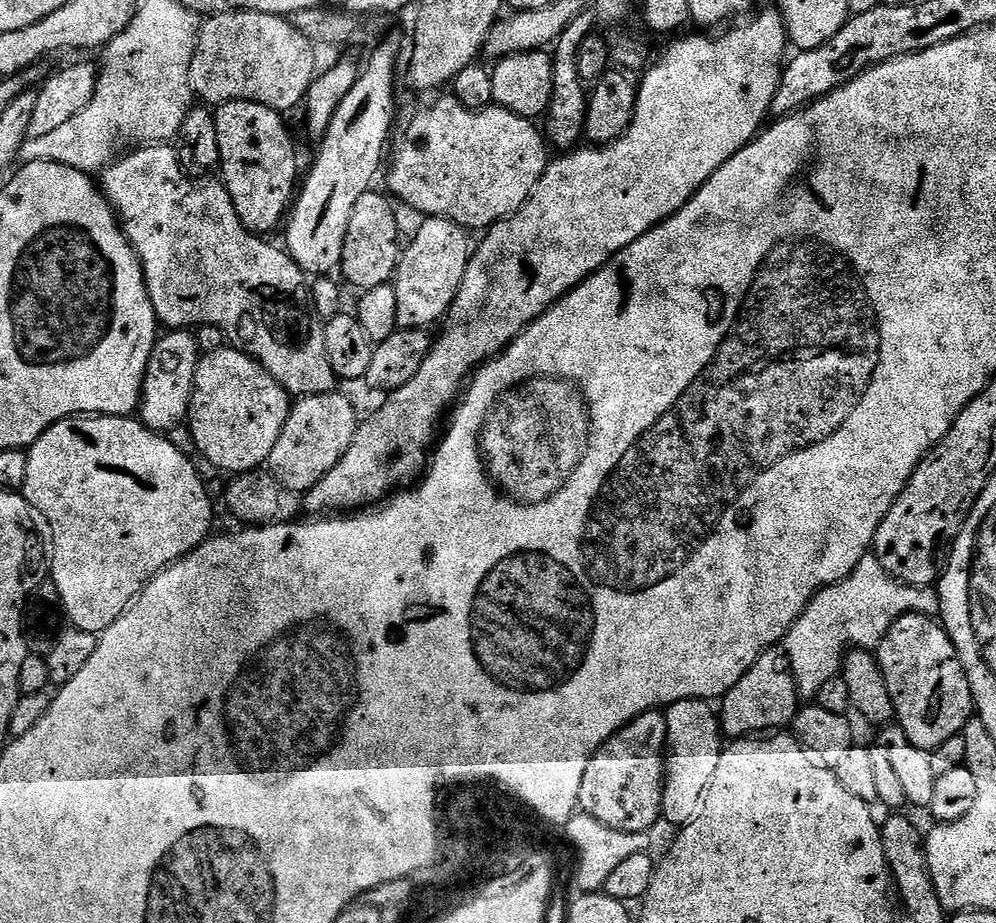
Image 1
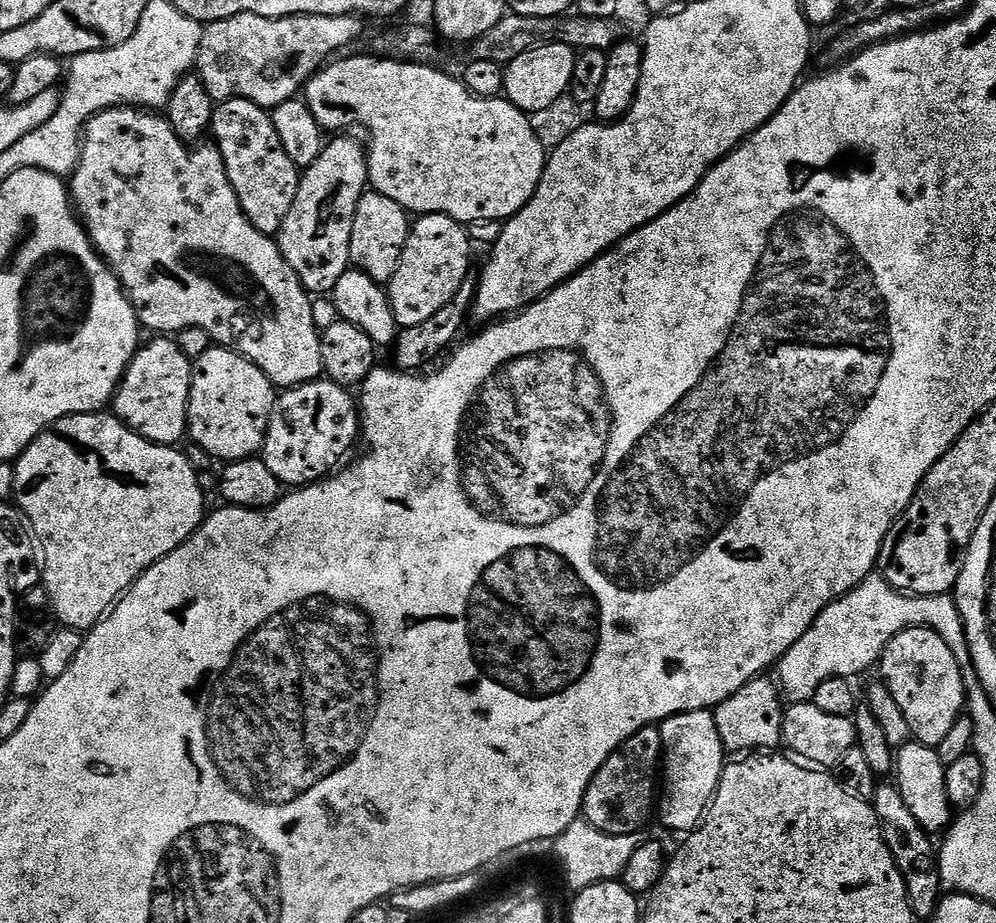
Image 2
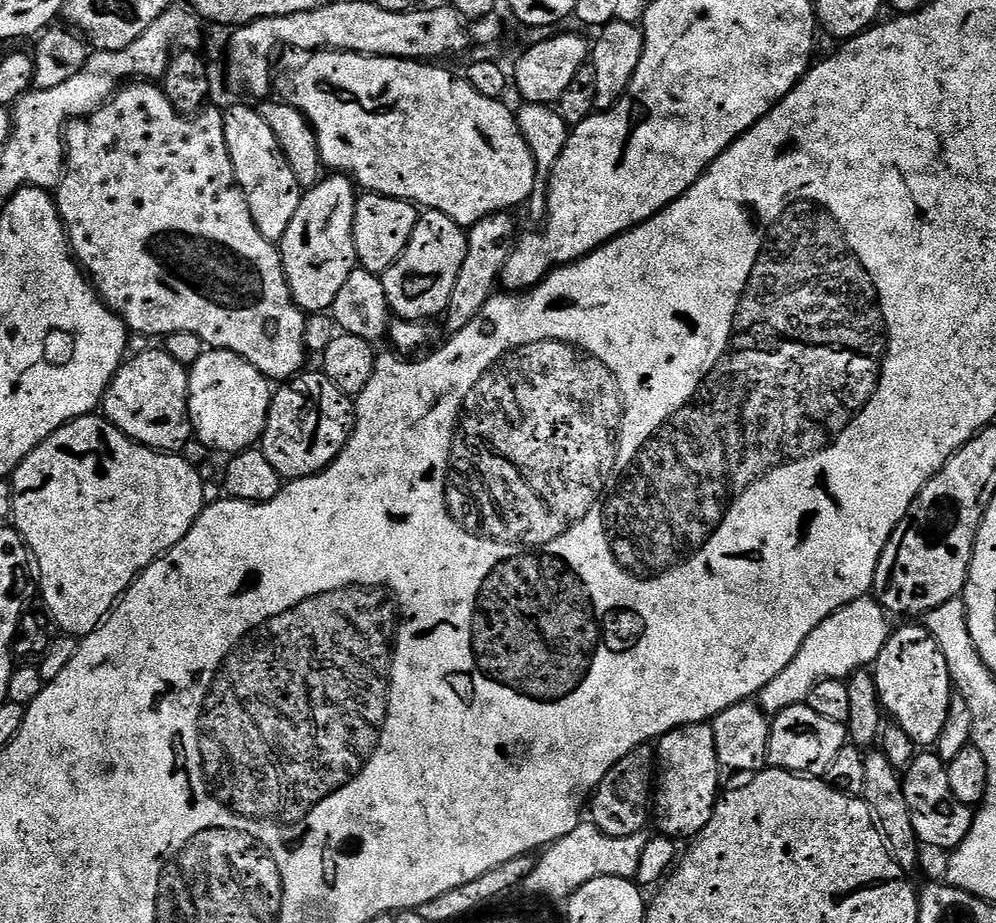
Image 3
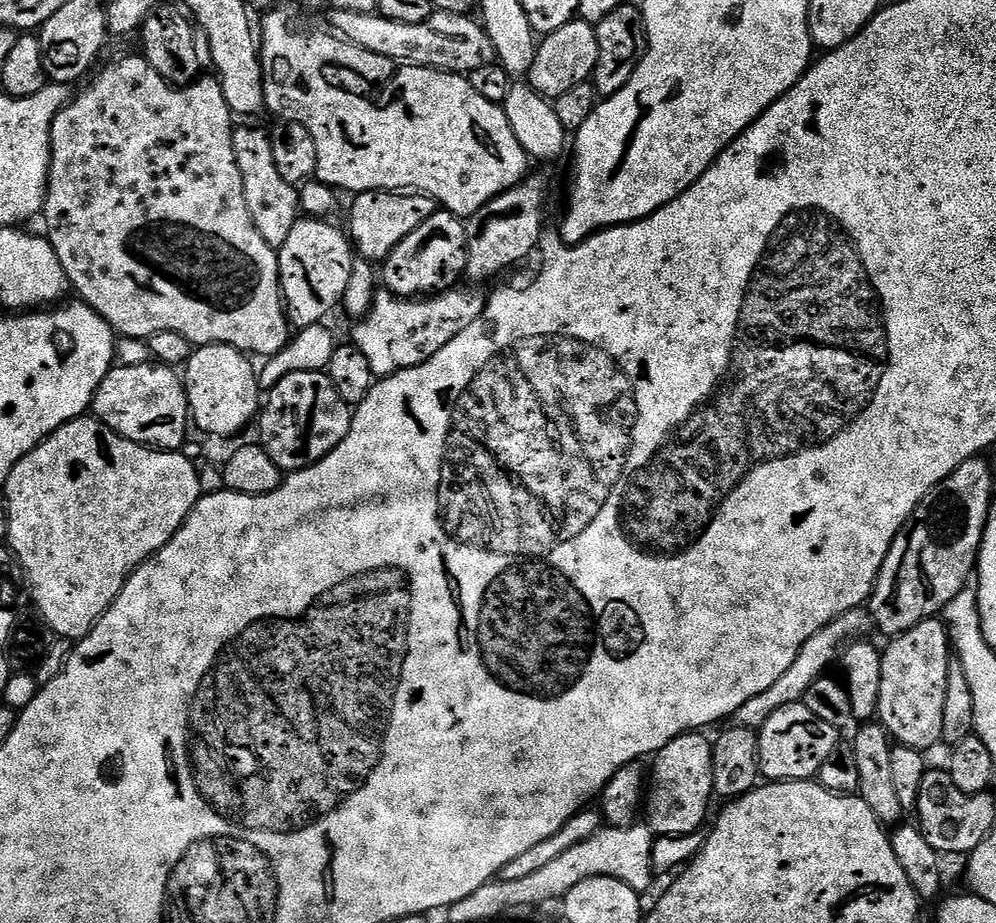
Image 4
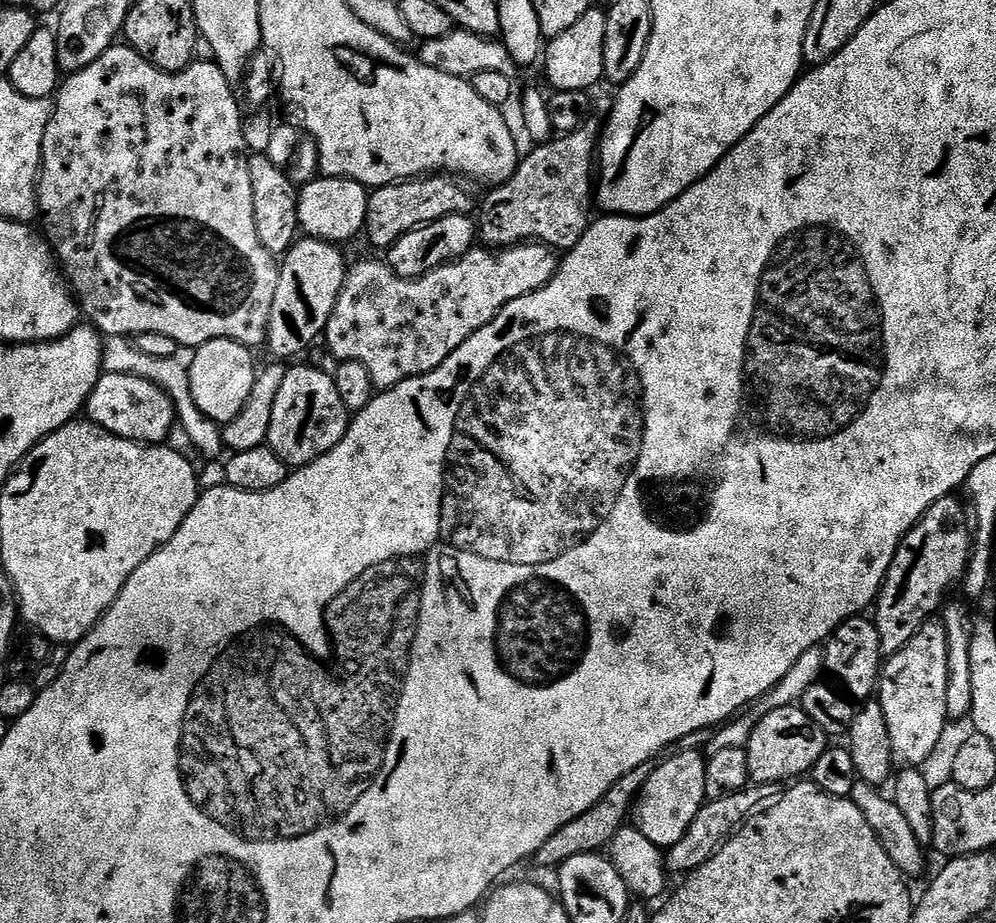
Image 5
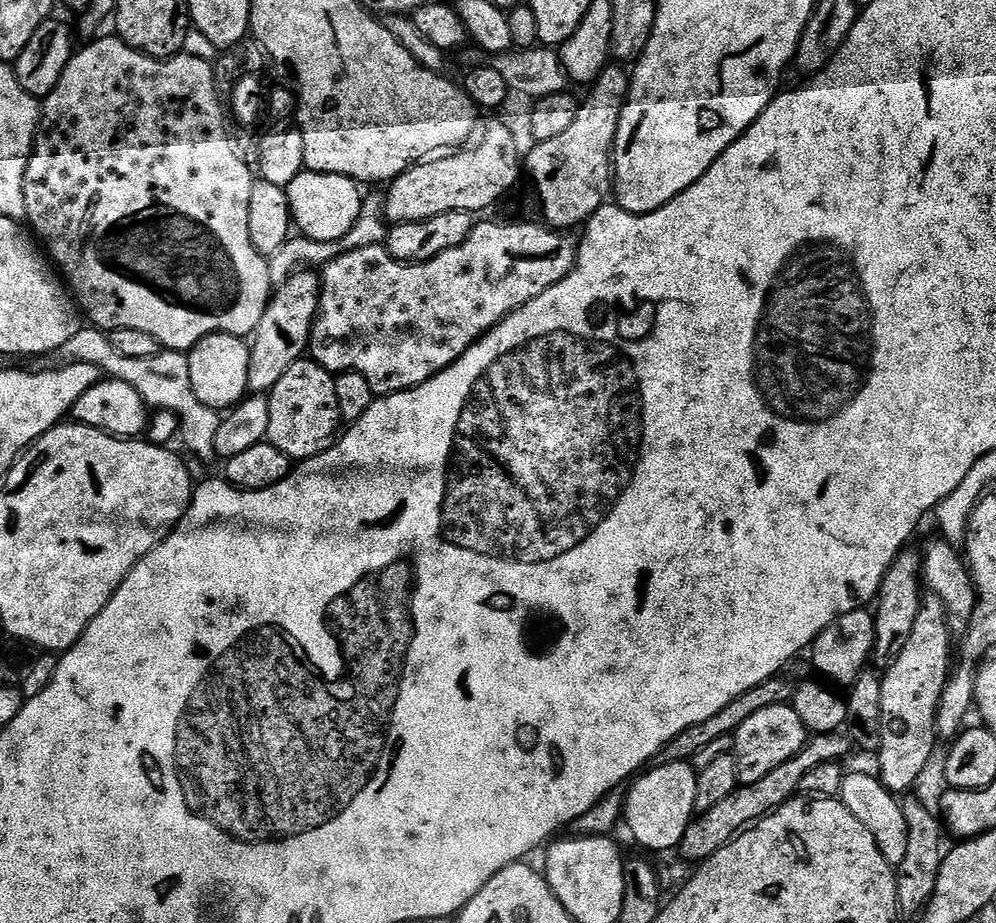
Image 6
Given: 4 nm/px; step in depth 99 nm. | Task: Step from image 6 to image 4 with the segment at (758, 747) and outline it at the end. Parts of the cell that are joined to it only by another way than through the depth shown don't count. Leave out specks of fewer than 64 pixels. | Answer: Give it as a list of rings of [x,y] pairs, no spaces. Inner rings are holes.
[[[803,702],[790,706],[782,706],[782,710],[774,710],[770,718],[758,730],[760,742],[760,774],[765,781],[777,780],[811,780],[819,777],[822,762],[841,743],[840,733],[834,730],[822,718],[810,714]]]

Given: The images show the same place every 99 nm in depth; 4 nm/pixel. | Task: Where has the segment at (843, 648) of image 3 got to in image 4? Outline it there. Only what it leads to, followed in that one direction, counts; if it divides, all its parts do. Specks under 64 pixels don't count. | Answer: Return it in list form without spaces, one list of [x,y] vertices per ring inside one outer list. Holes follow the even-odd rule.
[[[860,610],[848,612],[845,616],[838,617],[837,620],[831,620],[825,628],[818,630],[818,634],[814,634],[814,638],[810,638],[810,642],[806,642],[806,646],[798,650],[798,658],[790,662],[790,670],[786,670],[786,674],[782,674],[782,678],[778,678],[778,682],[774,682],[770,690],[758,694],[758,698],[750,698],[750,702],[746,702],[736,711],[735,727],[759,730],[770,718],[770,714],[774,714],[774,710],[782,710],[782,706],[790,706],[803,701],[806,690],[810,690],[810,686],[814,686],[814,682],[827,673],[824,671],[827,670],[828,664],[837,663],[845,641],[867,633],[864,632],[867,628],[870,628],[869,617]]]

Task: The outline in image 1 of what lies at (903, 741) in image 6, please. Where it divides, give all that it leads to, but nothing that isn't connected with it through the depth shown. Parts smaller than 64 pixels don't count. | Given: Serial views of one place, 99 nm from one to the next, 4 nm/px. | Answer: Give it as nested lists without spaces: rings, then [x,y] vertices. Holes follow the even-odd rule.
[[[906,612],[890,626],[874,655],[896,707],[895,719],[914,746],[931,752],[942,746],[946,738],[963,733],[974,716],[972,691],[966,670],[943,623],[928,614]]]

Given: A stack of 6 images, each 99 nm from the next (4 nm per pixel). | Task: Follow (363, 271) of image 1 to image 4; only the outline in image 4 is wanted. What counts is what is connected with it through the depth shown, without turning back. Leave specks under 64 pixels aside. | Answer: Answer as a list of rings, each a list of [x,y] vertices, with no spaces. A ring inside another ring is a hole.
[[[357,192],[353,200],[356,201],[352,204],[352,217],[347,224],[350,239],[359,259],[369,262],[383,262],[406,234],[414,234],[414,230],[438,210],[436,201],[429,196],[404,192]]]

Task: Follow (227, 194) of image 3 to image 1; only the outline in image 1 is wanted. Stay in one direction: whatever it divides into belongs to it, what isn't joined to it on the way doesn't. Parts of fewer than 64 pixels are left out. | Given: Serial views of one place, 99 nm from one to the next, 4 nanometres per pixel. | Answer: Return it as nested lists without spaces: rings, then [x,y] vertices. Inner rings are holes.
[[[168,142],[140,146],[135,150],[129,151],[127,154],[121,155],[119,158],[113,160],[107,168],[103,169],[103,176],[104,184],[102,180],[102,191],[107,196],[112,209],[116,211],[118,223],[124,229],[125,238],[132,243],[132,248],[138,254],[140,265],[144,271],[144,285],[150,294],[150,302],[156,311],[156,319],[165,329],[184,330],[189,326],[199,326],[201,324],[218,326],[224,331],[229,345],[239,345],[243,351],[247,352],[252,359],[258,361],[277,380],[285,392],[291,394],[293,397],[299,398],[301,396],[313,396],[314,394],[326,394],[327,392],[337,391],[338,381],[334,370],[330,366],[330,358],[326,358],[326,342],[324,341],[322,320],[310,311],[313,307],[313,301],[309,277],[295,264],[283,247],[275,248],[268,241],[270,239],[252,232],[240,221],[238,214],[234,210],[234,202],[230,198],[230,194],[226,190],[224,183],[219,179],[208,180],[212,178],[197,178],[195,175],[185,172],[184,167],[180,164],[175,147]]]

